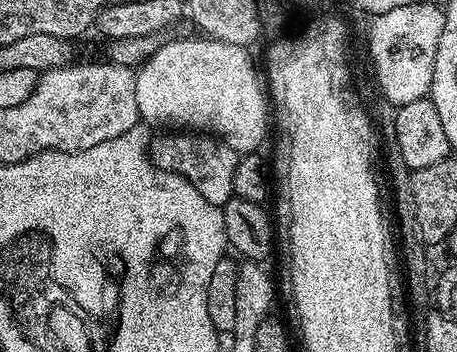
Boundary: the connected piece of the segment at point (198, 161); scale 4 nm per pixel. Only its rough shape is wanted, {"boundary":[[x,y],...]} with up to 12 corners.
{"boundary":[[161,133],[149,145],[160,171],[183,177],[222,208],[238,151],[204,133]]}

